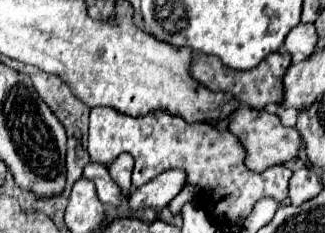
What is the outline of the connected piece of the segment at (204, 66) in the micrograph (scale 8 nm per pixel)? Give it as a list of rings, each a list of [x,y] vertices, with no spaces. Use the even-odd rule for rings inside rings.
[[[193,54],[193,66],[191,66],[191,76],[201,82],[203,86],[207,86],[209,90],[225,90],[231,92],[233,96],[237,96],[241,102],[253,106],[253,108],[265,108],[269,102],[279,104],[283,98],[283,76],[287,72],[287,68],[291,66],[291,56],[289,54],[269,54],[259,66],[251,68],[251,70],[231,70],[227,66],[221,64],[221,60],[217,56],[209,56],[209,54]]]

